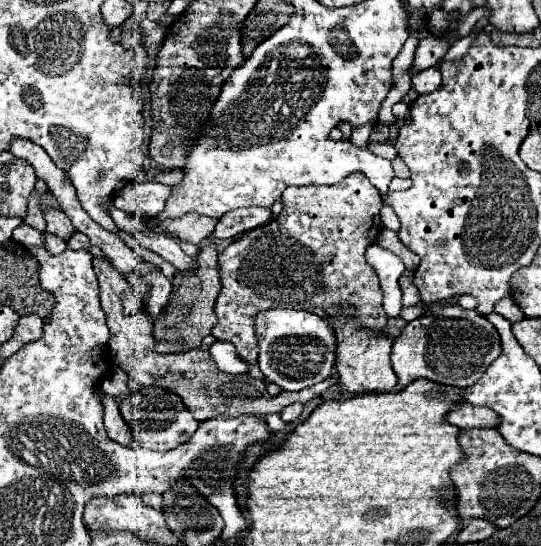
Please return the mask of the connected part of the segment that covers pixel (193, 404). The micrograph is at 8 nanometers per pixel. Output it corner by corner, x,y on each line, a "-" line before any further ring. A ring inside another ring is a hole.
95,257
93,259
95,275
99,279
99,289
101,289
101,307
105,309
107,315
107,325
111,331
109,337
109,353
113,361
121,361
121,357
127,357
125,361
125,371
129,373
131,379
135,379
139,385
161,385
185,401
187,409
197,417
197,421
205,421
209,417
219,417
219,415
229,415
233,413
281,413
287,405
299,401
307,403
315,395
321,395
329,387
337,383
337,377
327,377
325,381
305,387
301,391
279,391
279,395
269,395
265,391
265,381
253,381
251,377
245,375
231,375
223,373
217,369
217,365
211,361
209,353
205,349
193,349
187,353
177,353
177,355
157,355
153,353
153,321
145,315
145,309
141,309
141,301
131,287
127,279
123,279
113,265
103,259

